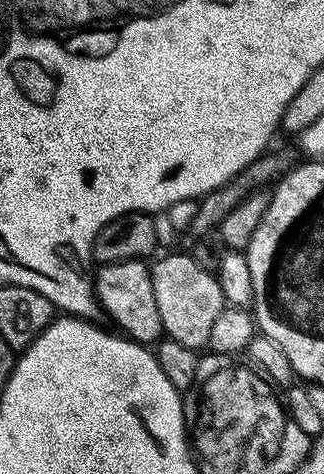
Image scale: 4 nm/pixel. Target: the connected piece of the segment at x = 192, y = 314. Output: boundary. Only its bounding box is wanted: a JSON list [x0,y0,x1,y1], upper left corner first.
[150,253,226,351]

